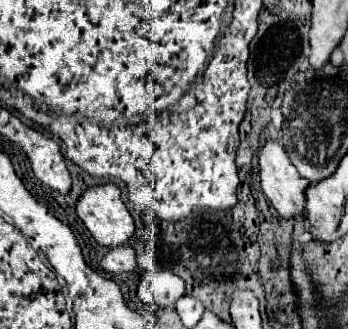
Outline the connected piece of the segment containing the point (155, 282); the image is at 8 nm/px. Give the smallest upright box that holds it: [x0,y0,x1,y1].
[137,270,185,306]

